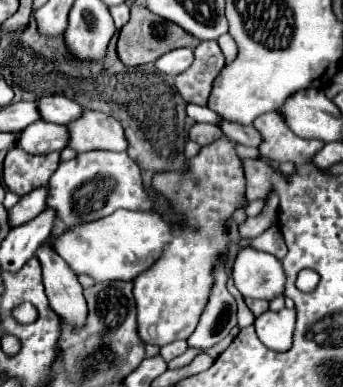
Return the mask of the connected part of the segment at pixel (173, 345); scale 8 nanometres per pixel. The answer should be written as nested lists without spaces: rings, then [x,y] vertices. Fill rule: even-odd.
[[[176,340],[176,342],[170,342],[170,344],[162,346],[162,348],[160,348],[160,354],[162,354],[162,358],[164,358],[166,362],[170,362],[172,358],[180,356],[180,354],[182,354],[186,348],[188,348],[186,340]]]

